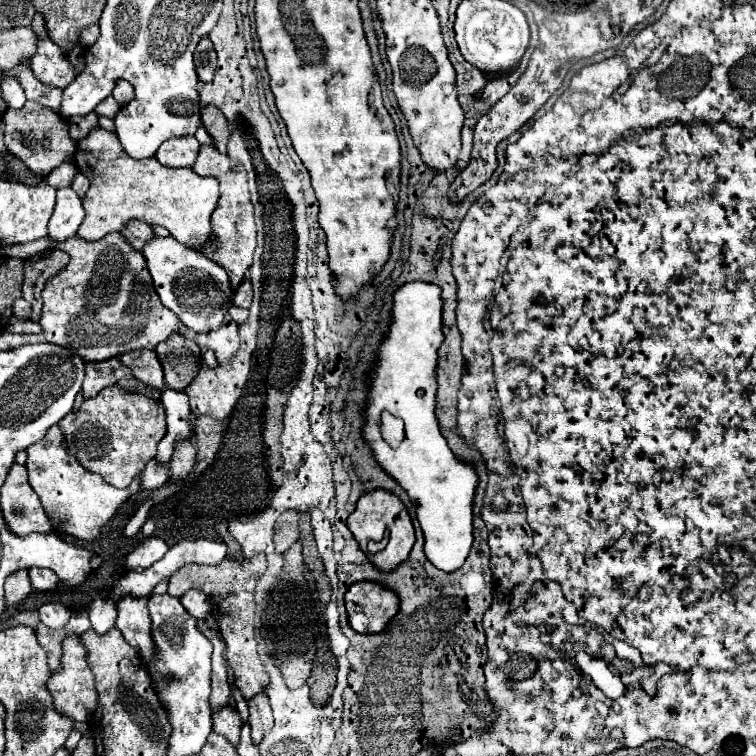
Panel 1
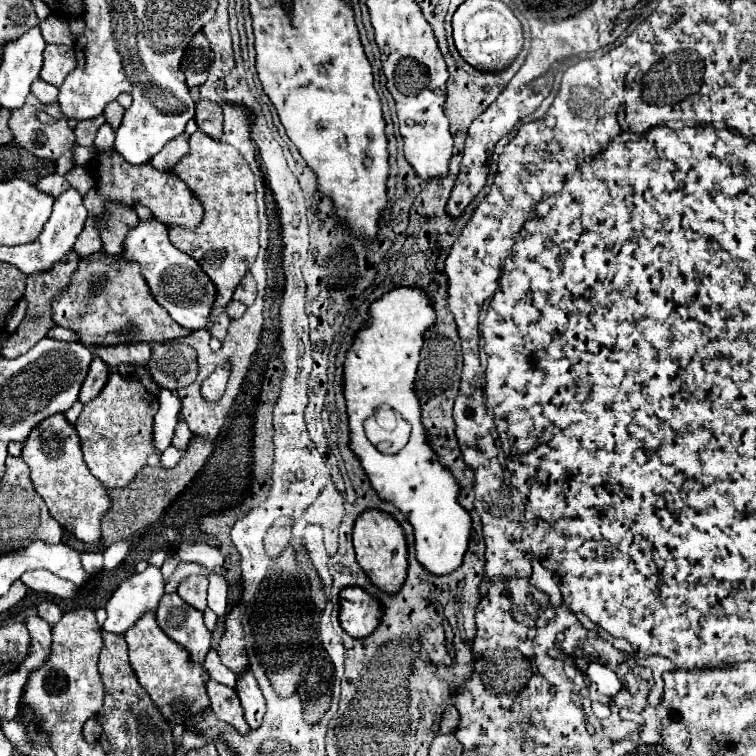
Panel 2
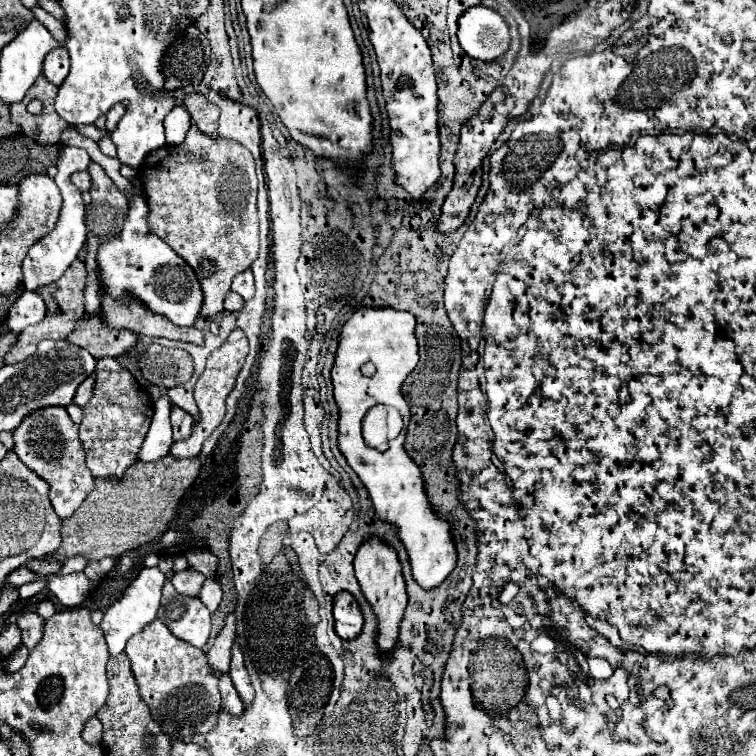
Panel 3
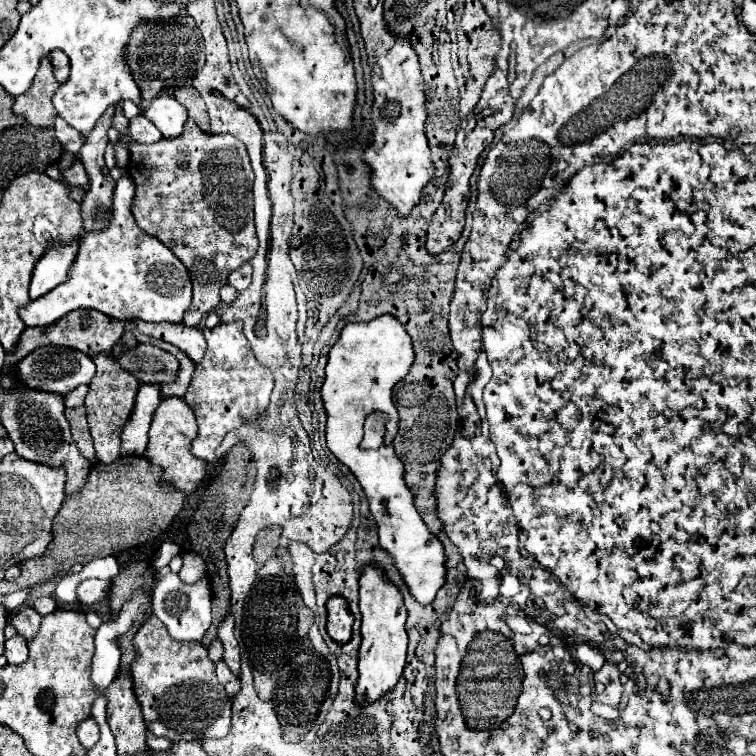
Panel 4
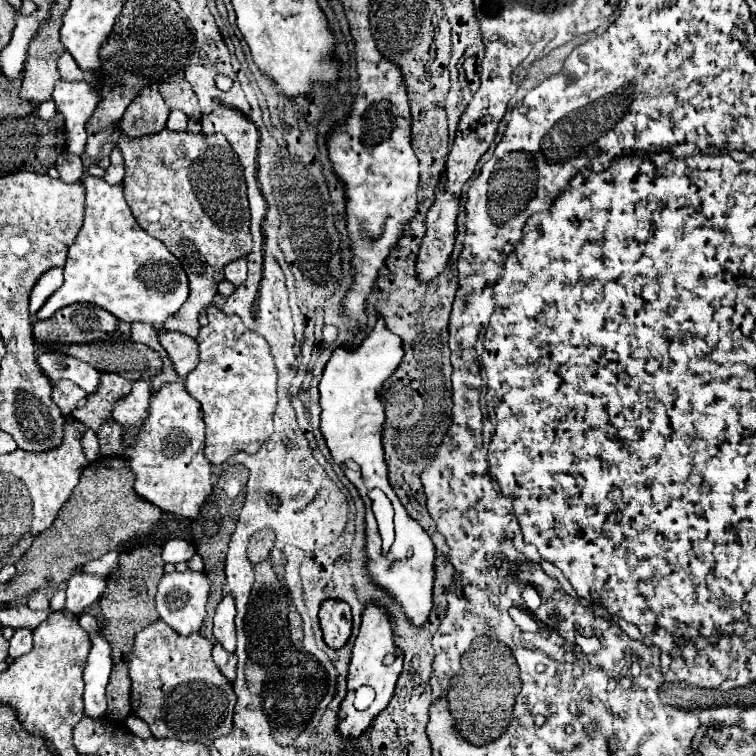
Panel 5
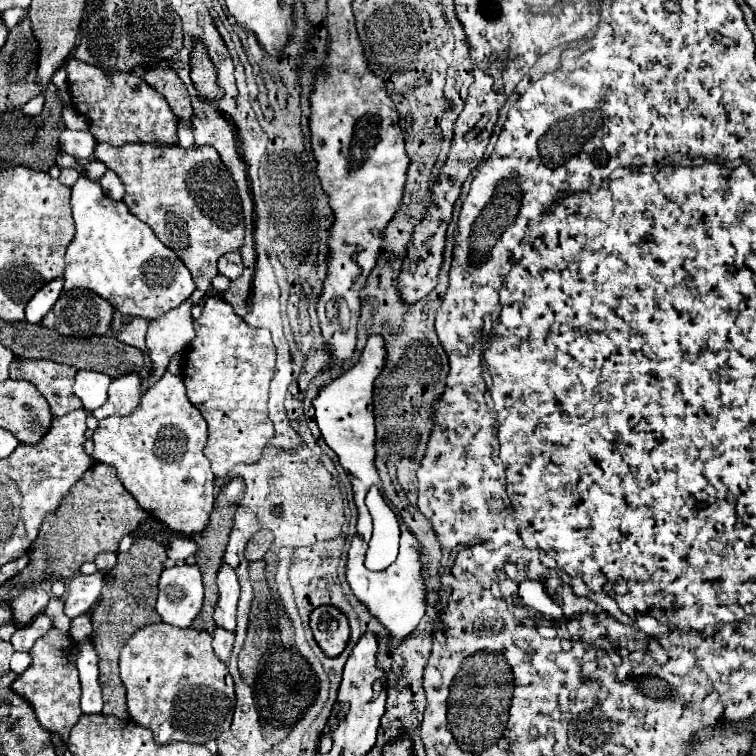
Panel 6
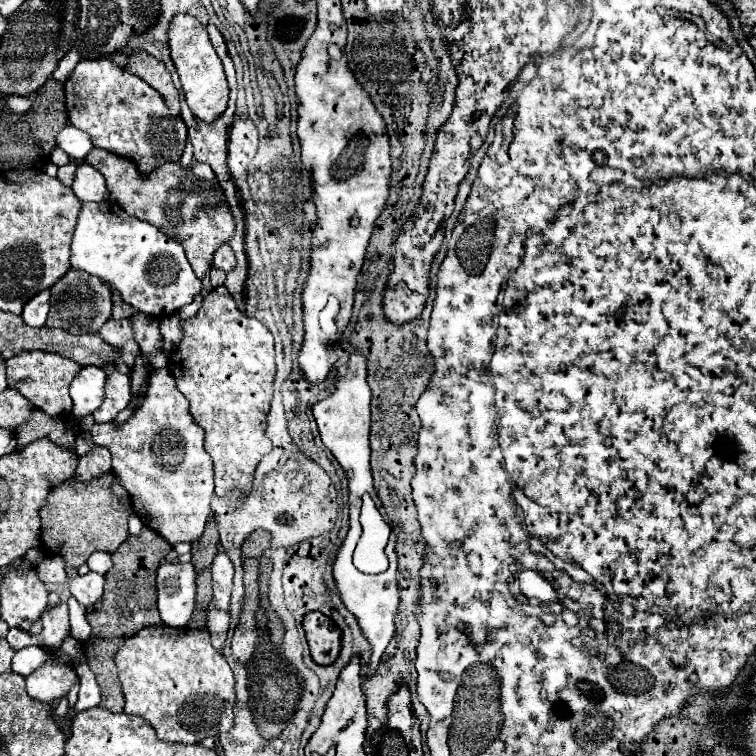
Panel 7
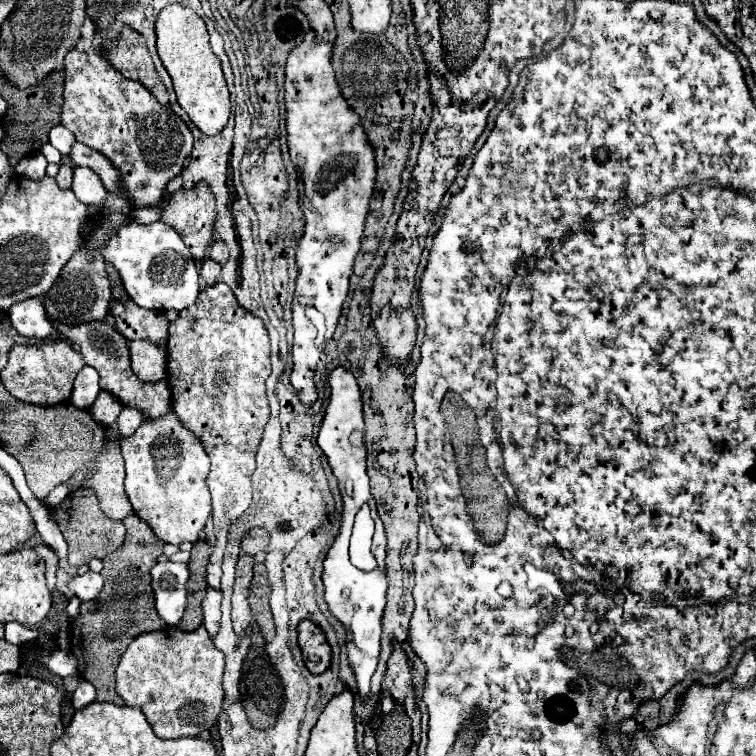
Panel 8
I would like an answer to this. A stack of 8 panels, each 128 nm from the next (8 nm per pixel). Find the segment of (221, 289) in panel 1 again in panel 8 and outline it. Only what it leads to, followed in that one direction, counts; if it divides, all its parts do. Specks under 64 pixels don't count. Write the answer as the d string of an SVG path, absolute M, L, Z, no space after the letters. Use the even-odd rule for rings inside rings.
M100 218L94 232L84 244L88 246L88 250L106 244L104 260L116 266L128 296L142 308L160 312L174 308L180 312L192 306L200 292L200 272L196 260L184 246L178 232L164 222L154 222L146 226L128 222L120 226L114 234L110 234L110 226L104 222L104 218ZM40 298L12 304L8 314L12 326L26 338L48 338L54 332L50 320L46 318L44 304Z

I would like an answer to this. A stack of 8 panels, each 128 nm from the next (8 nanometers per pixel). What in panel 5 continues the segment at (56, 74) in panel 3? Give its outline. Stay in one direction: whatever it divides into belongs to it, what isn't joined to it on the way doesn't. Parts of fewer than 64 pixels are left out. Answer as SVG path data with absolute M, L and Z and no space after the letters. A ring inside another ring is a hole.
M64 52L58 60L58 70L62 80L70 80L70 82L94 82L94 74L90 70L82 70L76 60L72 58L70 52Z

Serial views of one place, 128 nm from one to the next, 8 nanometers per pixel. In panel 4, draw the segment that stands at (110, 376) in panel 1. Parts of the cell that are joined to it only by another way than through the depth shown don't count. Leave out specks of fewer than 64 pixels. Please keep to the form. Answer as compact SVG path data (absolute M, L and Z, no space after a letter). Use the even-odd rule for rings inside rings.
M78 386L78 388L74 388L72 392L68 392L68 394L64 396L64 406L66 406L66 408L84 406L84 398L86 398L86 392L88 392L88 386Z

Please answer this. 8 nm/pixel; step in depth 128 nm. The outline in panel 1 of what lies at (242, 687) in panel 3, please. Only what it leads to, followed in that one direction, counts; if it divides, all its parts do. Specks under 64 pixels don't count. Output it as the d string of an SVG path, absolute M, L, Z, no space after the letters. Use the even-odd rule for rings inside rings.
M264 692L252 696L248 700L248 710L250 710L248 724L252 726L252 740L254 744L260 744L264 734L272 728L272 710L268 704L268 696Z

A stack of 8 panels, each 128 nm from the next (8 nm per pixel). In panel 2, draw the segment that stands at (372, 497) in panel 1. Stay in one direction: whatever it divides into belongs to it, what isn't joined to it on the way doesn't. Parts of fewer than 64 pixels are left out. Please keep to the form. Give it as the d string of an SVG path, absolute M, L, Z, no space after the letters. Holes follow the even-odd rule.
M366 510L354 526L354 548L356 562L366 572L368 580L386 594L396 594L406 580L406 538L402 526L388 514L380 510Z

